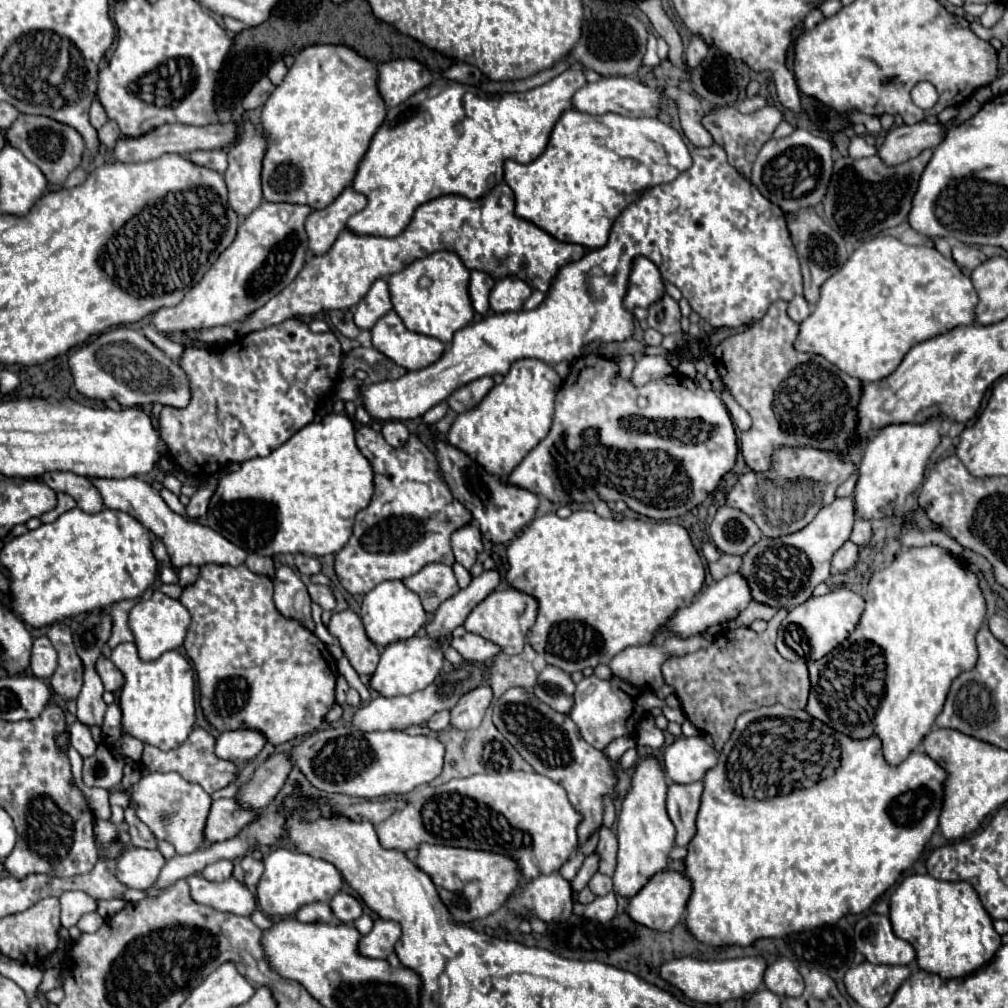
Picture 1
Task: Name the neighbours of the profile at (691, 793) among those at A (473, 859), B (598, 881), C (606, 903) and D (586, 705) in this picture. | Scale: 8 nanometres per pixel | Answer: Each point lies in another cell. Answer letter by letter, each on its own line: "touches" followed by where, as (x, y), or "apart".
A: apart
B: apart
C: apart
D: apart

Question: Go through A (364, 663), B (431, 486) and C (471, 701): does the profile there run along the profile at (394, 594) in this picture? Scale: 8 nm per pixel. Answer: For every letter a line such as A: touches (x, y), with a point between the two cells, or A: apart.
A: touches (365, 632)
B: touches (380, 582)
C: apart

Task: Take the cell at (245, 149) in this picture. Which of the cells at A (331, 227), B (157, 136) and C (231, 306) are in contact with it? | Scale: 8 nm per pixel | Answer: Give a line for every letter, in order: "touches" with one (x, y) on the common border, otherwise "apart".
A: apart
B: touches (236, 138)
C: touches (252, 211)

